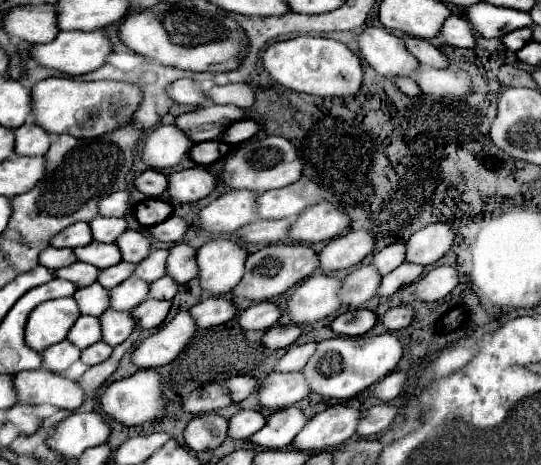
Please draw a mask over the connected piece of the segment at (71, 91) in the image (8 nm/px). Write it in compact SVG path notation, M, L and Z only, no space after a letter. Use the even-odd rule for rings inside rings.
M52 76L40 80L32 88L32 116L38 126L50 134L72 134L74 138L100 138L120 126L132 122L134 112L142 102L142 90L128 82L100 80L82 82L68 76Z

